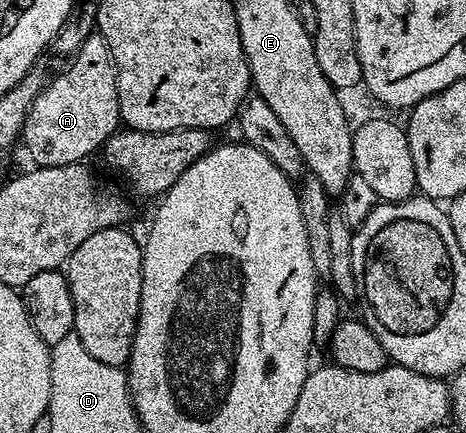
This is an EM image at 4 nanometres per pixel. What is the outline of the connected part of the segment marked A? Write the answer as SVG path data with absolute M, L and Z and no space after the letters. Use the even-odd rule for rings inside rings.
M100 33L87 36L83 45L67 66L56 72L48 85L35 97L31 109L27 113L23 144L29 150L32 161L38 167L54 167L55 165L71 165L88 160L92 151L100 152L105 142L119 130L121 110L117 96L117 71L113 67L113 58L109 52L107 41Z

